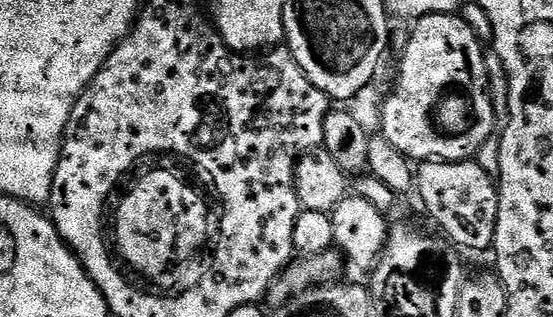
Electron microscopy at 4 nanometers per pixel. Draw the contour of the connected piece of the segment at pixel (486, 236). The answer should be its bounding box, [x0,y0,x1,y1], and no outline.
[415,160,499,251]

